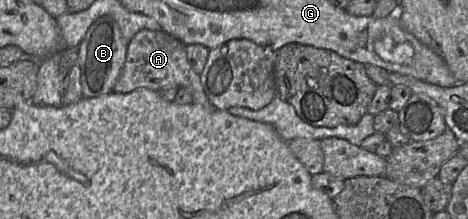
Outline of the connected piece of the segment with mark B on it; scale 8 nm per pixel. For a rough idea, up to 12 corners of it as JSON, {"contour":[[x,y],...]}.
{"contour":[[110,16],[77,47],[84,98],[113,92],[129,42]]}

